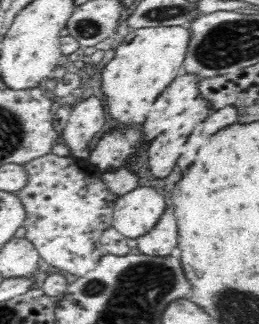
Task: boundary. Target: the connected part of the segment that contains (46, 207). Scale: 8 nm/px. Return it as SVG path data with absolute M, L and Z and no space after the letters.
M50 152L27 162L24 168L29 180L16 195L24 204L26 239L36 247L41 260L61 273L84 276L101 257L94 244L107 228L113 226L112 208L119 196L108 191L102 180L103 172L89 159Z

